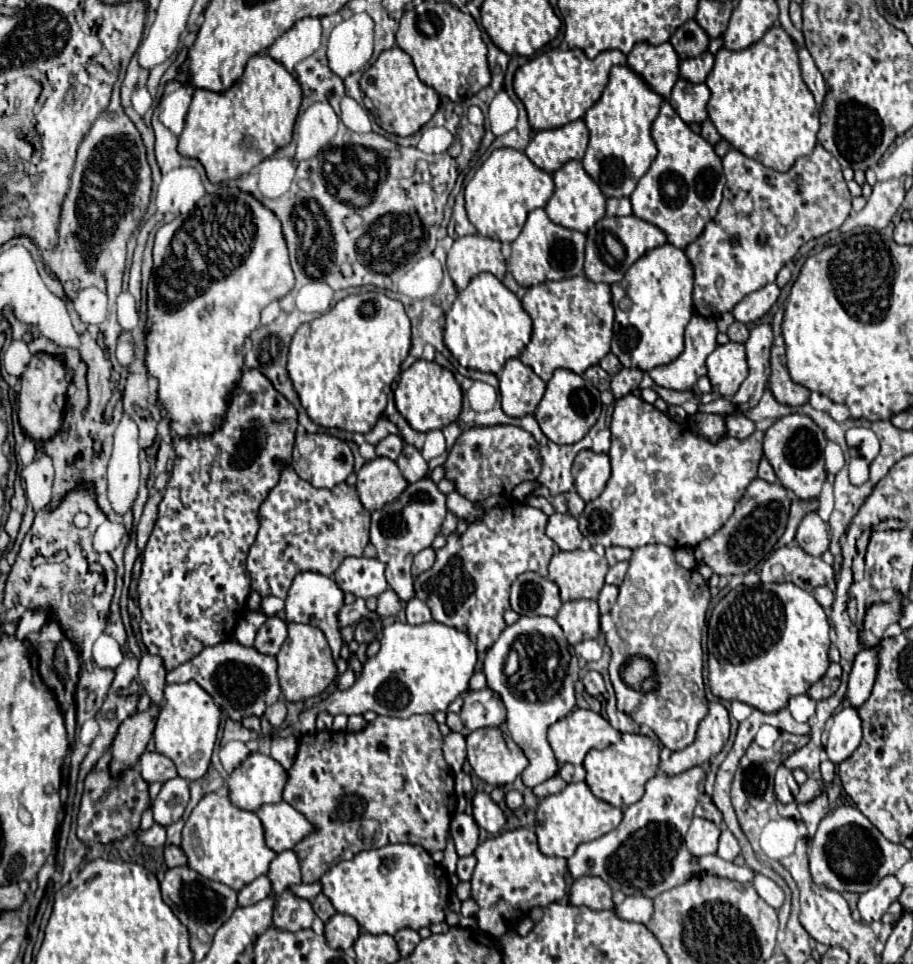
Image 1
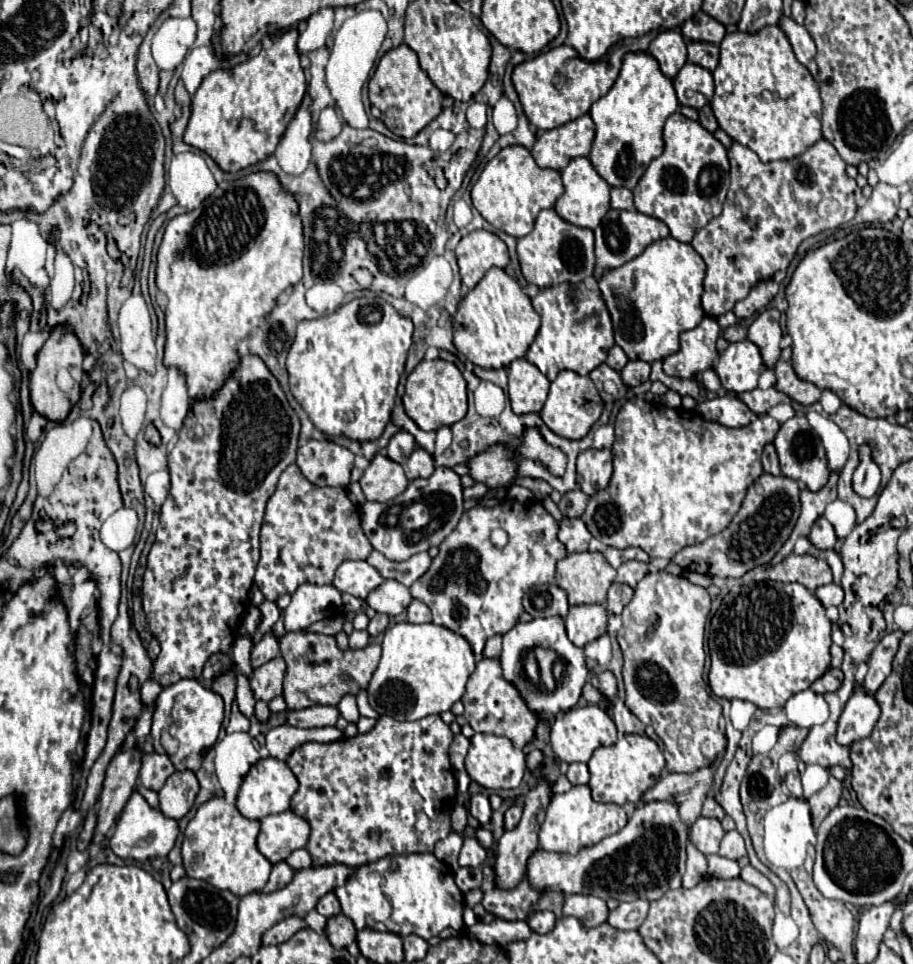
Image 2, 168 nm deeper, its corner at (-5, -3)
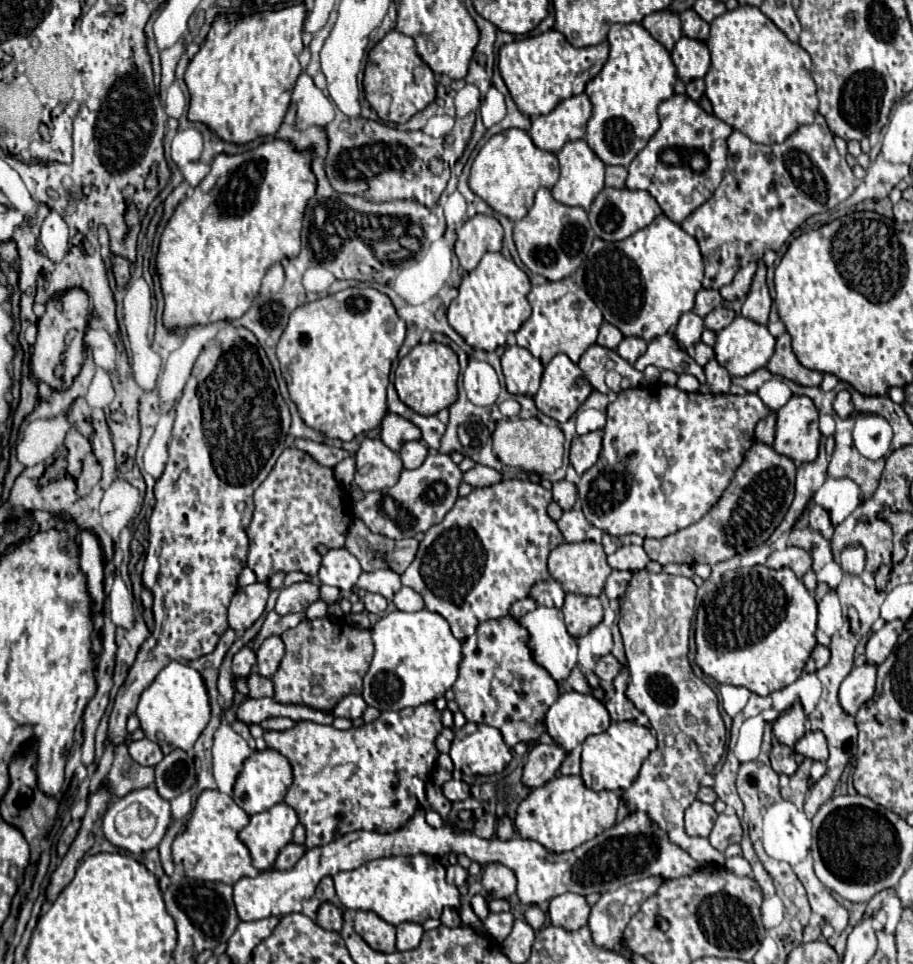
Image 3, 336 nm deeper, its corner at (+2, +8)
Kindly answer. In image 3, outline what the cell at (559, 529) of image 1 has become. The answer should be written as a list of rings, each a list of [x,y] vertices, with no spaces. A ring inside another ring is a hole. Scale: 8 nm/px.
[[[572,508],[562,514],[562,518],[558,520],[558,528],[566,542],[582,542],[586,540],[586,530],[590,528],[590,522],[580,510]]]

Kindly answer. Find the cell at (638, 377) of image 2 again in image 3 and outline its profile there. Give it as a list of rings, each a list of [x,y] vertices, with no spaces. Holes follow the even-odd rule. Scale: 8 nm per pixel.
[[[624,338],[620,342],[620,346],[616,348],[616,352],[618,352],[618,356],[622,356],[630,364],[634,364],[638,360],[638,356],[642,356],[646,352],[646,342],[642,338]]]

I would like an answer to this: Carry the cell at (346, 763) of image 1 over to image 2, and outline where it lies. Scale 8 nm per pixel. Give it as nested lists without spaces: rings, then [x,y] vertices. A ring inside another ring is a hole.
[[[429,715],[429,719],[419,719],[419,721],[413,721],[413,723],[401,723],[401,721],[395,721],[391,717],[379,717],[377,725],[369,731],[369,733],[363,733],[363,735],[357,735],[357,737],[343,737],[339,741],[333,741],[333,743],[315,743],[315,741],[309,741],[309,743],[303,743],[301,747],[297,747],[287,759],[287,767],[295,773],[295,777],[299,779],[299,789],[297,793],[293,795],[291,799],[291,811],[299,817],[303,817],[305,821],[309,821],[311,825],[311,835],[309,835],[309,843],[307,843],[307,851],[311,853],[313,857],[313,865],[325,865],[325,863],[345,863],[345,865],[351,865],[351,867],[357,867],[357,865],[365,865],[365,863],[371,863],[371,861],[377,861],[385,855],[407,855],[407,853],[433,853],[433,847],[439,839],[447,837],[449,831],[451,831],[451,825],[449,825],[449,815],[451,815],[451,809],[453,809],[453,801],[455,801],[455,777],[451,773],[451,763],[449,763],[449,745],[453,741],[453,733],[449,729],[447,723],[441,721],[439,715]]]

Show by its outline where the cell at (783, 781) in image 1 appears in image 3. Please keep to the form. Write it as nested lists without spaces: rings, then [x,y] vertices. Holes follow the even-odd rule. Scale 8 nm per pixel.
[[[774,742],[774,748],[770,752],[770,762],[772,762],[772,768],[778,774],[792,776],[798,770],[798,764],[794,760],[794,750],[788,748],[788,746],[784,746],[784,744],[778,744],[778,742]]]

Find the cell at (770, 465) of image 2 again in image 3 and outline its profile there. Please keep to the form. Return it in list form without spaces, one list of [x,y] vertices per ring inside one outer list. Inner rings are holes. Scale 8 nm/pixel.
[[[770,412],[770,416],[766,416],[764,420],[758,422],[758,426],[756,426],[756,442],[768,444],[768,446],[774,444],[774,422],[776,422],[774,412]]]

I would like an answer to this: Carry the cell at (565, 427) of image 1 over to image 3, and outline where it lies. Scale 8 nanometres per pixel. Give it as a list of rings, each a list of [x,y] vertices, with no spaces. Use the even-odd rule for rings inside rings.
[[[556,354],[544,368],[542,384],[534,394],[534,402],[542,414],[566,422],[576,414],[590,392],[592,384],[586,380],[578,364],[566,354]]]

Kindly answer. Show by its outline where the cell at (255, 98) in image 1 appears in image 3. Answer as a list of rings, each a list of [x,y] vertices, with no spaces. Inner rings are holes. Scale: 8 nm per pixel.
[[[304,4],[288,6],[274,12],[260,12],[240,22],[236,22],[236,16],[218,16],[212,22],[206,42],[200,46],[200,52],[188,64],[188,70],[184,76],[186,86],[190,90],[188,120],[206,124],[224,142],[236,144],[236,146],[254,142],[258,138],[274,136],[284,120],[294,82],[302,70],[298,56],[304,48],[302,44],[304,16],[306,16]]]

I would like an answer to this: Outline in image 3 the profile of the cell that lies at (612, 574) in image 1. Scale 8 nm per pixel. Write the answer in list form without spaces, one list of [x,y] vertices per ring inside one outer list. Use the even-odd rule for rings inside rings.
[[[620,546],[614,554],[608,556],[608,564],[612,570],[628,570],[636,572],[646,568],[650,558],[646,556],[642,546]]]

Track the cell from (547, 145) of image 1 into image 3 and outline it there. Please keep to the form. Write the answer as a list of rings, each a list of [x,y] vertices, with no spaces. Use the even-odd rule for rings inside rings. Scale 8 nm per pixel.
[[[586,94],[562,100],[550,114],[532,120],[532,142],[538,148],[556,154],[566,142],[584,138],[590,110],[592,106]]]

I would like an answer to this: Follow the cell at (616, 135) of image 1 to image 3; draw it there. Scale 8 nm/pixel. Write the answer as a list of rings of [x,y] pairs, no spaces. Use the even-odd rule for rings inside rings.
[[[614,24],[608,32],[610,58],[596,78],[586,84],[592,102],[586,142],[606,166],[628,166],[656,134],[658,106],[674,96],[676,70],[668,50],[640,24]]]

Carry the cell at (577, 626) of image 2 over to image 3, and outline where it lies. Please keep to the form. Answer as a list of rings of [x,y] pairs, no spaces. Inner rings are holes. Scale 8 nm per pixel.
[[[566,594],[564,598],[564,620],[570,636],[580,638],[602,622],[602,602],[598,596]]]

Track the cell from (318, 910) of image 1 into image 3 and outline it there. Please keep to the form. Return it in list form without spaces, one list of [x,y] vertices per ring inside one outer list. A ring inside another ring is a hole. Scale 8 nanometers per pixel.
[[[326,876],[326,878],[320,880],[320,884],[318,884],[318,888],[316,888],[316,898],[318,898],[320,902],[334,902],[334,900],[336,900],[334,882],[332,882],[330,876]]]

